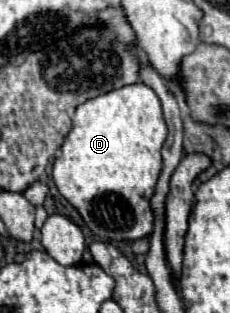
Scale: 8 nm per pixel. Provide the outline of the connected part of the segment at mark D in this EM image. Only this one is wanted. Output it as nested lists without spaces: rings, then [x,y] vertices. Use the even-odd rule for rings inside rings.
[[[145,83],[125,85],[81,103],[73,115],[73,129],[65,137],[61,157],[53,163],[53,181],[59,193],[79,211],[85,225],[109,241],[129,241],[147,237],[155,225],[151,197],[163,169],[161,147],[167,139],[167,125],[159,97]]]

